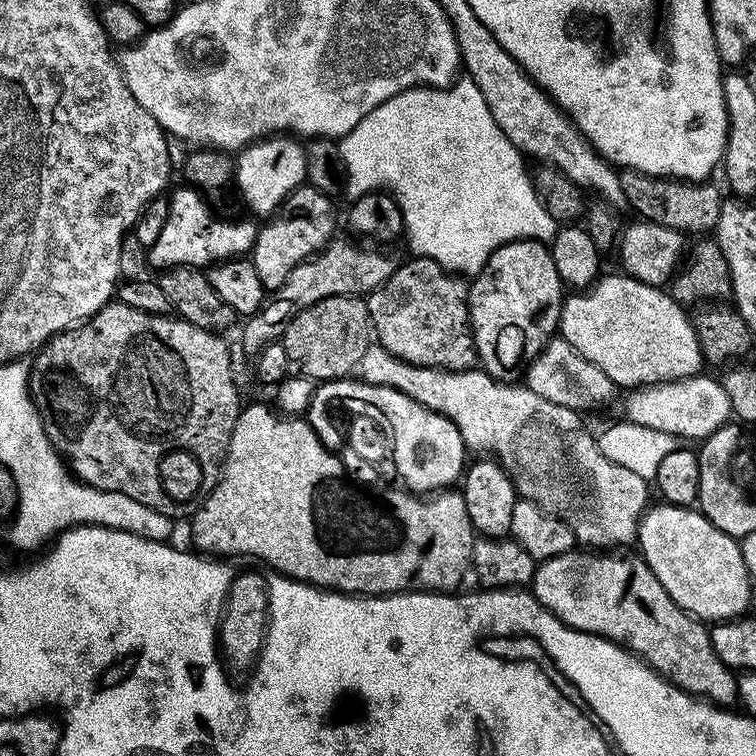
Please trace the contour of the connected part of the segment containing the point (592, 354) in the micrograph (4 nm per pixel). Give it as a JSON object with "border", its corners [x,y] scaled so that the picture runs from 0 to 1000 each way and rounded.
{"border":[[[795,364],[780,384],[747,396],[738,435],[743,448],[825,516],[922,496],[929,483],[926,454],[909,411],[877,380],[819,364]]]}

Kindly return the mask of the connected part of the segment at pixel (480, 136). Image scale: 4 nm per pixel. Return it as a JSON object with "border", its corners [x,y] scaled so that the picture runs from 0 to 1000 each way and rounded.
{"border":[[[604,104],[597,116],[540,116],[489,146],[468,172],[452,181],[448,192],[462,261],[504,251],[522,259],[532,278],[537,319],[546,335],[567,339],[599,362],[635,360],[653,329],[677,317],[728,320],[735,312],[738,295],[714,265],[701,225],[693,218],[694,208],[659,172],[638,119],[624,106]]]}

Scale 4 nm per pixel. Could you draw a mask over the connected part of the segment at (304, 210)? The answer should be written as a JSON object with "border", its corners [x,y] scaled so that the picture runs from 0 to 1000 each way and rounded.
{"border":[[[398,246],[378,266],[381,286],[366,284],[351,295],[356,295],[351,302],[345,300],[340,306],[331,343],[336,357],[341,357],[347,378],[356,388],[370,382],[373,373],[384,368],[384,360],[399,345],[411,344],[418,335],[434,327],[442,312],[439,306],[444,302],[439,263],[435,255],[425,254],[421,249]]]}

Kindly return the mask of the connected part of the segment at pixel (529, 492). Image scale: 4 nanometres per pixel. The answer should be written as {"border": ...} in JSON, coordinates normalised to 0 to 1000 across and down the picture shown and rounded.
{"border":[[[501,452],[488,454],[471,492],[475,501],[487,508],[516,511],[548,526],[548,532],[558,532],[558,537],[595,553],[595,558],[601,558],[611,574],[615,594],[620,599],[630,598],[624,601],[644,601],[660,608],[680,638],[684,657],[705,661],[716,669],[730,667],[725,668],[729,676],[751,692],[762,708],[763,721],[778,728],[810,728],[813,720],[831,720],[835,714],[837,718],[843,713],[847,685],[860,667],[858,636],[844,632],[844,627],[828,622],[828,616],[817,616],[817,611],[807,611],[807,606],[796,601],[792,581],[778,573],[772,562],[774,552],[769,546],[738,537],[738,532],[722,532],[722,526],[706,521],[706,516],[692,507],[655,503],[639,489],[590,492],[583,485],[560,487],[544,481],[519,471]]]}

